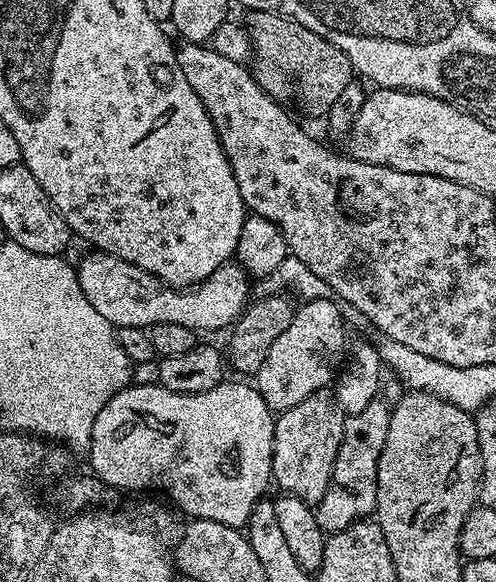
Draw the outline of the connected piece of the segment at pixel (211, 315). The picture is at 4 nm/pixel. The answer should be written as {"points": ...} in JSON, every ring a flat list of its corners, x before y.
{"points":[[97,250,91,253,76,264,80,290,84,290,84,298,88,298,88,302,92,302,97,312,104,314,115,329,128,326,149,329,152,324,172,322,175,326,188,326,196,334,214,332,217,328,226,330,246,311,251,299,251,277,237,262,220,266,220,270,202,284,183,290,171,288,148,274,148,270,140,270,140,266,132,262,124,262,124,258]]}

